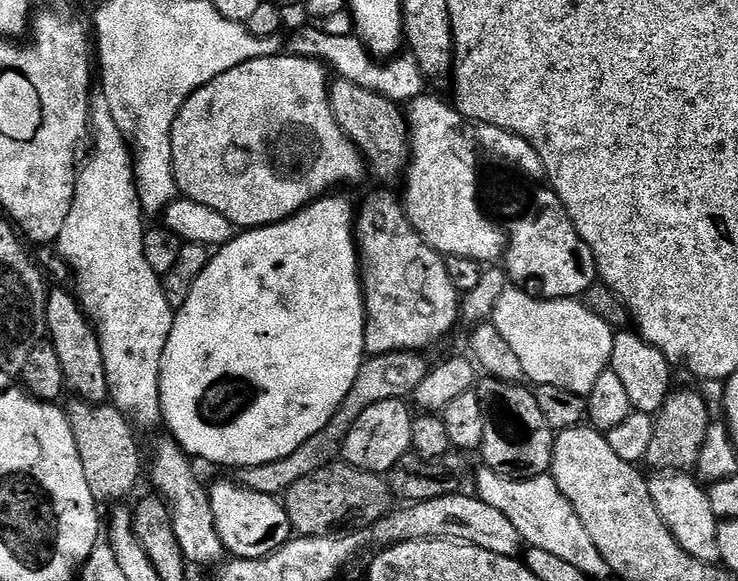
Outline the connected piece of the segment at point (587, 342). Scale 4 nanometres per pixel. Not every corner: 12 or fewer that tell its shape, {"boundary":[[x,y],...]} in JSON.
{"boundary":[[510,286],[490,317],[533,385],[588,397],[614,329]]}

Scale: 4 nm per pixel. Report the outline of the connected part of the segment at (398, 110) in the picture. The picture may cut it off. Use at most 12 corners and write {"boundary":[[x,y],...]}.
{"boundary":[[336,78],[338,126],[380,180],[410,159],[405,109]]}

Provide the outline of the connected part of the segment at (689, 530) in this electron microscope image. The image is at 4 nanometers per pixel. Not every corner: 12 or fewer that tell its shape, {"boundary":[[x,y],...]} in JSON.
{"boundary":[[688,472],[655,473],[650,498],[678,546],[721,559],[721,521]]}

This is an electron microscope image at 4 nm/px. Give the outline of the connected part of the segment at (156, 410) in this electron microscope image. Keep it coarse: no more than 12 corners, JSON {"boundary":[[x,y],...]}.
{"boundary":[[102,90],[58,241],[111,403],[161,427],[174,310]]}

